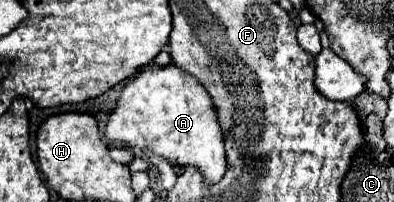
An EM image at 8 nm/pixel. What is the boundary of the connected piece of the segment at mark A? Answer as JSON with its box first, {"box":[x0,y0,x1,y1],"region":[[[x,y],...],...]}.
{"box":[106,65,226,185],"region":[[[176,65],[162,69],[140,69],[132,79],[110,115],[106,125],[106,139],[144,153],[156,153],[170,165],[194,165],[206,185],[218,183],[226,173],[226,155],[222,129],[216,119],[216,107],[206,95],[206,89]]]}

